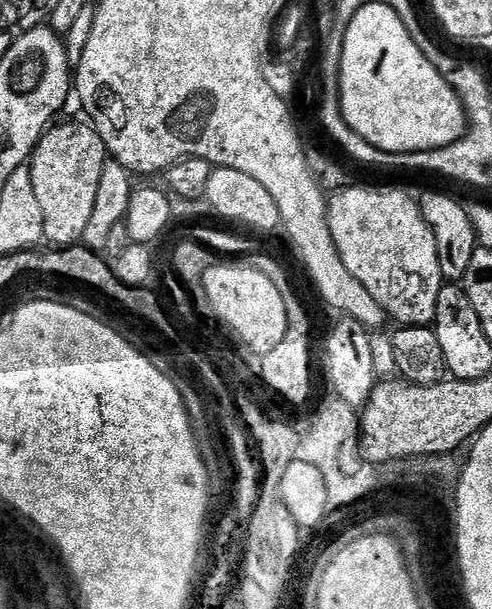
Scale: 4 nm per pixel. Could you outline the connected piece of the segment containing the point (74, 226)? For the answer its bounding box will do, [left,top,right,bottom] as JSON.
[28,121,107,248]

